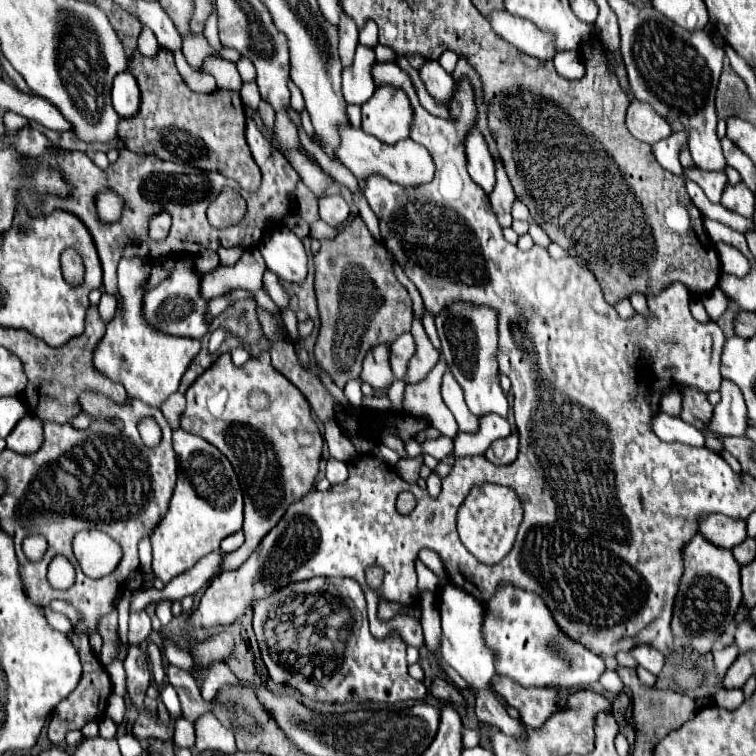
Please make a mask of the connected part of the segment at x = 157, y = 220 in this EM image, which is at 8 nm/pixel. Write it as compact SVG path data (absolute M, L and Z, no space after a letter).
M160 212L150 220L150 228L148 228L150 238L162 240L168 236L168 230L170 230L170 216L166 212Z

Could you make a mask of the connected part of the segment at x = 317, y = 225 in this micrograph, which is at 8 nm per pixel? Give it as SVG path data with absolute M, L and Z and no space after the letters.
M316 220L316 222L312 222L310 224L310 236L312 238L316 238L316 240L322 240L322 238L334 238L342 228L346 226L346 222L344 224L340 224L340 228L338 230L334 230L332 226L328 226L326 222L322 222L322 220Z

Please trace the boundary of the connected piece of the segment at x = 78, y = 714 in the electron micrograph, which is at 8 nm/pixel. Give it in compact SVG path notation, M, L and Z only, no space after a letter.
M100 662L84 664L80 684L70 692L68 698L64 698L54 708L54 712L50 716L50 724L48 724L48 738L50 738L50 742L60 744L60 742L64 742L66 732L80 730L90 720L100 720L104 716L104 712L106 712L108 696L110 696L110 678L108 678L108 672L104 670L104 666Z

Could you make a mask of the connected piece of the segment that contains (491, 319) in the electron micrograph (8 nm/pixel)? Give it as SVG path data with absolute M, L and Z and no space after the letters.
M452 304L440 316L436 316L438 336L442 340L442 354L450 366L452 376L464 390L466 404L476 418L486 414L498 414L502 418L508 416L508 400L498 384L498 362L496 362L496 312L488 306L466 306Z

